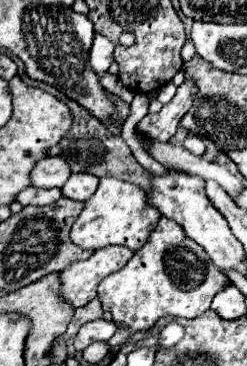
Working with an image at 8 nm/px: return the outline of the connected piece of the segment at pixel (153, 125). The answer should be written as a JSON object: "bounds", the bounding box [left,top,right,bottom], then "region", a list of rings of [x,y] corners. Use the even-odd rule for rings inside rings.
{"bounds":[138,81,196,141],"region":[[[184,81],[174,99],[164,105],[158,113],[154,115],[146,115],[140,123],[138,123],[138,131],[142,131],[146,137],[150,139],[158,139],[158,141],[170,141],[172,135],[178,129],[180,119],[184,117],[184,113],[188,113],[188,109],[192,107],[192,101],[196,97],[196,81]]]}

